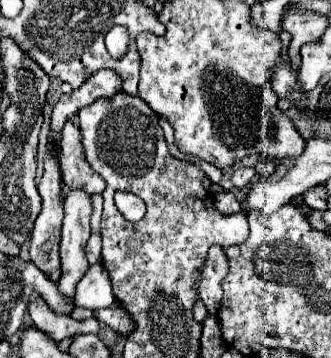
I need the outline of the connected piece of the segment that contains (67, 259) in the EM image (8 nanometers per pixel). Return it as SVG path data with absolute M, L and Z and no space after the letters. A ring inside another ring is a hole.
M71 191L65 197L65 219L61 233L61 279L57 283L59 293L73 301L75 285L89 269L85 257L85 243L91 235L91 197L83 191Z

